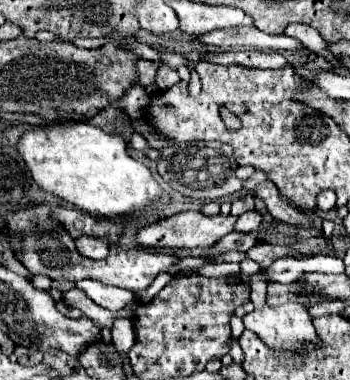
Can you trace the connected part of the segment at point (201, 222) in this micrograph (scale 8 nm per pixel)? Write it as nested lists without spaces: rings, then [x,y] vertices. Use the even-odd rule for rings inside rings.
[[[182,212],[172,216],[172,218],[166,218],[166,220],[160,220],[152,226],[146,226],[138,232],[138,242],[148,246],[148,248],[166,248],[166,250],[196,250],[196,248],[206,248],[206,246],[212,246],[216,244],[218,240],[222,240],[226,234],[234,232],[234,224],[236,224],[236,218],[234,216],[204,216],[202,212]]]

